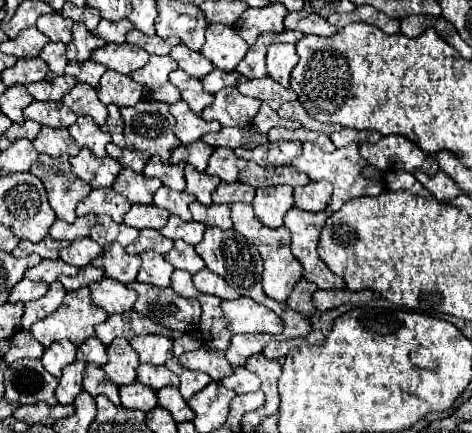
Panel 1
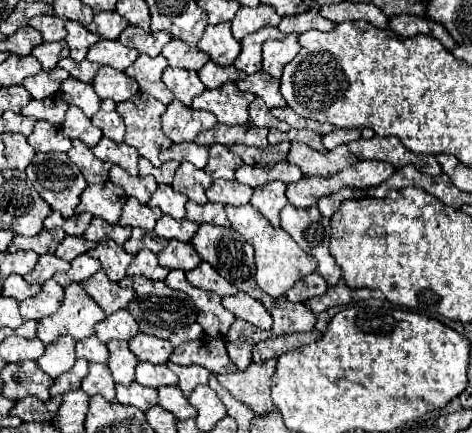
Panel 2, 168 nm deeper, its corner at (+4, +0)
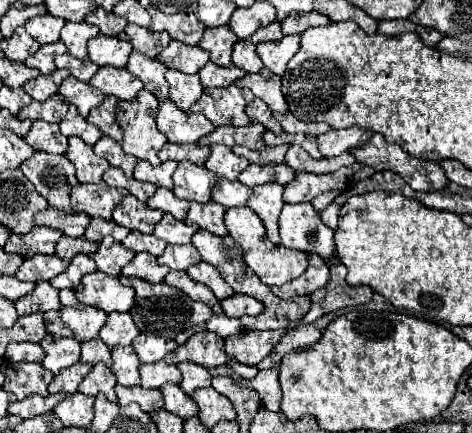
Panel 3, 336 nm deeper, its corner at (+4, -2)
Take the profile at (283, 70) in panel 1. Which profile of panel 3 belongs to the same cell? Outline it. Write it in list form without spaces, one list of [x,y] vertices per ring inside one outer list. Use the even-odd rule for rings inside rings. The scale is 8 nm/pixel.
[[[294,34],[294,36],[284,36],[282,40],[276,42],[260,42],[256,46],[256,54],[260,56],[260,60],[268,70],[282,76],[288,60],[298,52],[298,48],[300,48],[300,36]]]

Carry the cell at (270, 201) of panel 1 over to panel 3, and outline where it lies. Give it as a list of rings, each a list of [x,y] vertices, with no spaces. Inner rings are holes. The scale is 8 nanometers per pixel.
[[[270,182],[270,184],[256,186],[252,196],[248,198],[248,206],[260,216],[260,220],[266,226],[266,234],[268,234],[268,238],[274,244],[280,242],[280,236],[278,236],[278,216],[280,216],[280,210],[284,206],[282,192],[284,192],[282,184]]]

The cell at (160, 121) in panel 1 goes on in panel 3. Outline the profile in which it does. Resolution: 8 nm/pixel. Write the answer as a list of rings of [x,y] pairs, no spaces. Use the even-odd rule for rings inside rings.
[[[140,90],[130,102],[116,106],[116,118],[126,140],[122,140],[122,148],[138,160],[148,160],[152,166],[160,164],[158,150],[168,142],[156,128],[156,112],[158,100],[146,90]]]

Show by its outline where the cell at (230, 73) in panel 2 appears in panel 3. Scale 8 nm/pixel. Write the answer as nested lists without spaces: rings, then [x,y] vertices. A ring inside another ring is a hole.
[[[208,62],[200,72],[200,82],[204,88],[222,88],[222,86],[230,86],[234,84],[238,78],[246,76],[244,70],[236,68],[236,66],[228,66],[228,68],[222,68],[222,66],[216,66],[212,62]]]

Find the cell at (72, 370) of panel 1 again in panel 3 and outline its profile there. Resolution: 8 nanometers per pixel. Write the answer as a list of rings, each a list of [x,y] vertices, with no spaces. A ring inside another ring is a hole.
[[[76,362],[74,366],[64,368],[58,376],[54,376],[54,380],[48,386],[48,392],[50,394],[58,394],[58,392],[72,394],[72,392],[78,392],[78,384],[90,372],[90,368],[92,368],[92,364],[84,364],[84,362]]]

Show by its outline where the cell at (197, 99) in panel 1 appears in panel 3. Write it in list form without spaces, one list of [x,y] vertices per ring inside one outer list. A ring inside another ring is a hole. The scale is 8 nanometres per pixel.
[[[168,70],[166,80],[170,84],[170,100],[180,110],[188,110],[200,96],[202,96],[202,84],[198,74],[184,74],[178,70]]]

